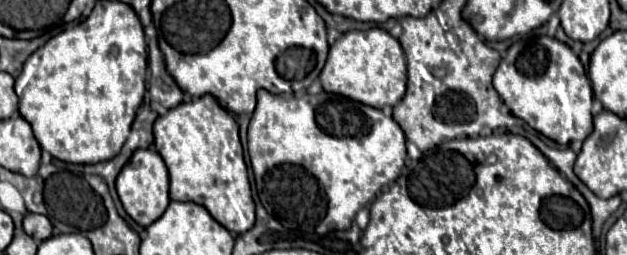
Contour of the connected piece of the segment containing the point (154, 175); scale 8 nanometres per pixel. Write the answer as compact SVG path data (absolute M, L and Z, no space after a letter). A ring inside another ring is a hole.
M138 149L130 157L128 165L124 165L120 175L116 177L116 189L118 189L118 195L122 195L122 205L124 205L126 213L138 225L148 227L150 223L160 219L162 213L166 211L168 203L170 203L170 195L168 195L168 169L166 169L162 157L156 151L152 151L152 149Z

